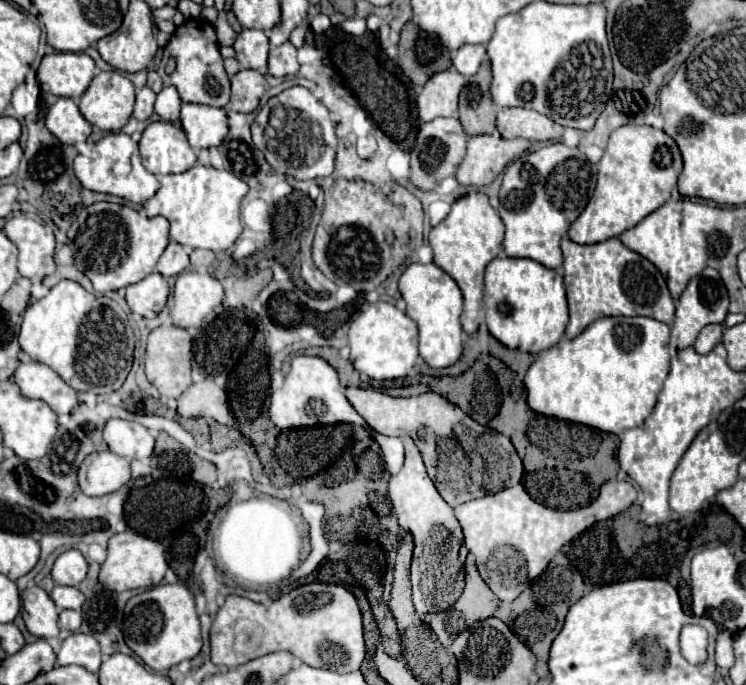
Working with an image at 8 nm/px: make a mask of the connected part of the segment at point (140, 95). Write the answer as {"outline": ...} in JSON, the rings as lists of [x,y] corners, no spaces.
{"outline":[[[143,87],[137,91],[135,107],[133,107],[133,117],[135,119],[149,119],[153,113],[153,103],[155,103],[155,93],[149,87]]]}

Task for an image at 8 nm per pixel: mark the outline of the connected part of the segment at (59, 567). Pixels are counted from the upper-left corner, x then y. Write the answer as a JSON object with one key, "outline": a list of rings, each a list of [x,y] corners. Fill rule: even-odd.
{"outline":[[[69,549],[55,559],[51,569],[51,577],[57,585],[73,585],[77,587],[87,575],[87,561],[77,549]]]}

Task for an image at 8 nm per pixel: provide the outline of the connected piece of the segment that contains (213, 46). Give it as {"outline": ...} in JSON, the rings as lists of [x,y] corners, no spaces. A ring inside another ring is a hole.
{"outline":[[[189,19],[175,29],[171,41],[165,47],[165,57],[157,73],[163,77],[165,85],[177,87],[179,97],[185,103],[201,103],[209,107],[225,107],[229,103],[229,77],[223,67],[223,57],[219,55],[219,49],[217,49],[215,29],[205,19]],[[169,57],[177,61],[177,67],[171,75],[165,75],[163,69]]]}

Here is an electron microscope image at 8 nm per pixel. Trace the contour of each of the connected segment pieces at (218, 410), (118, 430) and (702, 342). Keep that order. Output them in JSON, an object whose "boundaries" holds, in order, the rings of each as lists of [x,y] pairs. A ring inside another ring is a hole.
{"boundaries":[[[[213,381],[193,383],[179,399],[177,413],[181,417],[211,417],[217,423],[233,425],[235,417],[229,409],[227,393]]],[[[125,419],[107,421],[103,439],[113,453],[129,459],[149,459],[155,447],[155,437],[147,431],[147,427]]],[[[707,325],[699,333],[699,337],[697,337],[693,347],[697,349],[697,353],[709,353],[717,343],[721,343],[721,335],[723,335],[723,327],[721,325]]]]}

